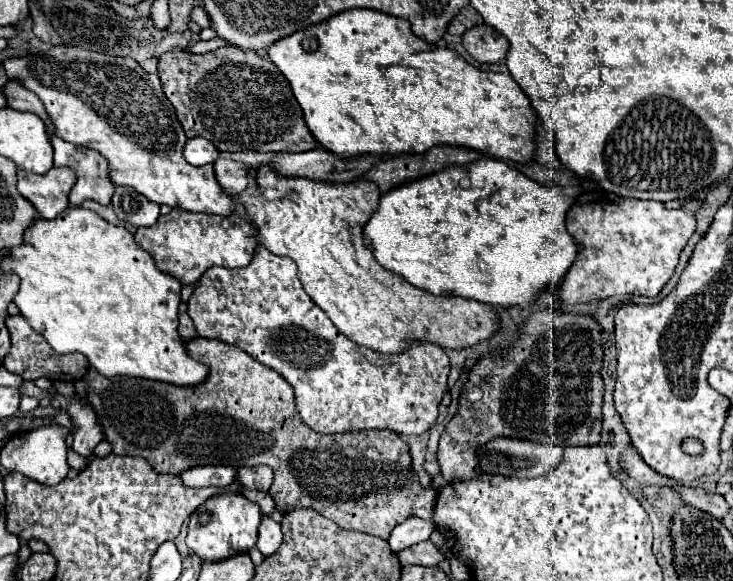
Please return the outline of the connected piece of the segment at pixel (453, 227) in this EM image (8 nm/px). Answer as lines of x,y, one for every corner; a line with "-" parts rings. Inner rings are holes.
482,157
464,167
452,165
452,167
446,167
444,171
438,171
436,175
428,175
426,179
416,179
416,183
404,183
404,187
392,187
392,191
388,191
388,195
380,195
380,203
378,203
376,211
372,213
372,219
362,227
364,243
372,249
376,261
384,269
388,269
396,275
402,275
410,285
430,291
434,295
458,295
458,297
476,299
476,301
488,303
488,305
500,305
500,307
510,307
510,305
528,307
534,303
536,293
540,293
542,289
548,289
548,287
556,289
576,259
576,243
574,243
572,235
566,231
564,219
566,219
566,211
574,203
574,197
580,195
580,191
582,191
580,187
556,187
554,189
554,187
540,185
540,183
532,181
530,177
526,177
516,167
510,167
502,159

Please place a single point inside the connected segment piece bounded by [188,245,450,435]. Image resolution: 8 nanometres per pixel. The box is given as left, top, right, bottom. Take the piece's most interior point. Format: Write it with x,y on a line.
339,386

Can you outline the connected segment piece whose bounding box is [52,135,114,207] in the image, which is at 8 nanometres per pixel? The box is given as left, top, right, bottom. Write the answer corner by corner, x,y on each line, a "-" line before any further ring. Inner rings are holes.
52,137
54,167
70,167
76,171
78,181
70,191
70,205
78,207
84,199
110,203
114,185
108,179
108,163
94,149
80,149
60,137

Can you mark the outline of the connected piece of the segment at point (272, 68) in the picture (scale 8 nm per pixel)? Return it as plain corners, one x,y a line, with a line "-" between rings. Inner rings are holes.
228,45
204,55
184,49
168,51
160,55
158,77
186,137
204,137
220,151
252,149
258,153
300,153
318,147
304,123
304,115
288,81
270,59
256,51

